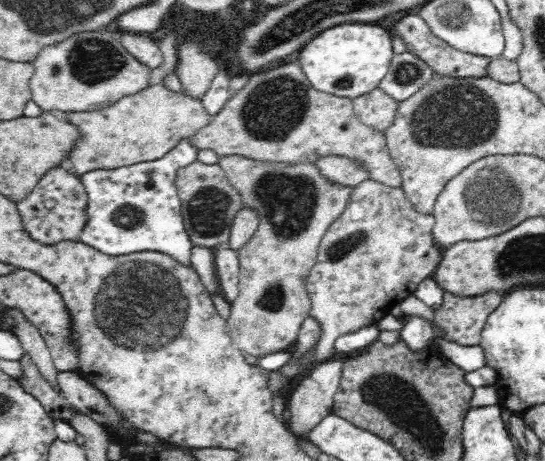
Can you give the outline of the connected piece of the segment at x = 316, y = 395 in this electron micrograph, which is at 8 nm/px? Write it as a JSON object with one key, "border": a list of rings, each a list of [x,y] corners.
{"border":[[[325,360],[321,364],[315,364],[311,368],[309,378],[301,380],[301,384],[293,390],[293,394],[291,394],[289,402],[287,402],[287,408],[289,408],[287,430],[293,436],[301,438],[301,436],[309,434],[313,428],[317,428],[323,422],[323,418],[333,416],[333,396],[335,396],[337,386],[339,386],[341,368],[343,368],[343,362],[339,362],[339,360]]]}

